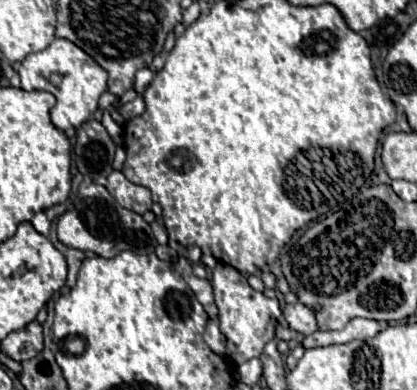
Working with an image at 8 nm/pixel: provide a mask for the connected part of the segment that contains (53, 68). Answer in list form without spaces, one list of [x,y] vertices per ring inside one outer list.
[[[54,38],[52,44],[36,54],[26,56],[16,68],[24,90],[46,90],[54,94],[56,104],[50,110],[52,122],[60,130],[82,126],[98,108],[98,98],[106,92],[108,74],[100,68],[86,52],[82,52],[74,42],[64,38]]]

